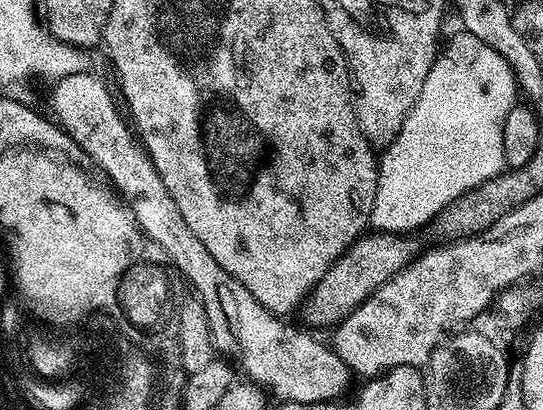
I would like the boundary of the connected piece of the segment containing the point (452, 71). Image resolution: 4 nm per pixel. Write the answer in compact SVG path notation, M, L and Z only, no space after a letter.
M462 31L461 36L457 36L449 45L444 45L443 51L434 60L431 70L427 74L427 82L423 82L423 90L419 90L419 98L411 110L411 114L403 122L399 134L389 143L389 147L384 149L379 156L379 167L377 169L377 193L373 203L373 213L369 215L369 223L379 232L396 232L398 234L413 234L416 228L432 225L437 216L451 202L458 200L463 194L475 190L483 182L494 180L506 171L507 165L503 158L503 122L507 114L513 109L513 105L518 103L519 89L517 79L513 77L511 66L498 52L487 42L479 42L471 33Z

